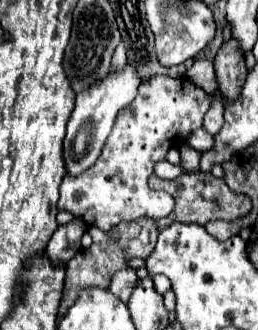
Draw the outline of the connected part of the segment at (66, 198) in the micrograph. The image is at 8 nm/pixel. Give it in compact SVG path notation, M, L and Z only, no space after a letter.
M154 74L140 84L138 98L124 108L114 124L112 134L108 136L104 150L96 164L82 172L80 176L66 176L60 186L58 208L74 214L74 218L84 220L88 226L98 226L100 230L110 232L120 222L130 222L136 218L164 218L172 212L174 200L168 192L154 192L148 188L148 176L154 172L154 164L166 158L166 152L174 146L182 146L188 136L202 126L204 114L212 104L212 96L206 94L200 86L196 86L190 78L170 78L162 74Z

